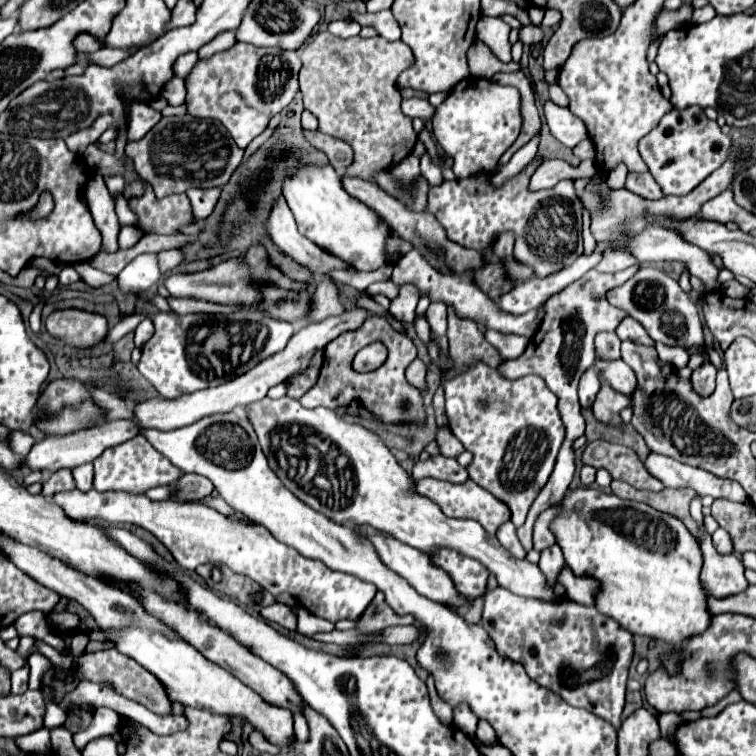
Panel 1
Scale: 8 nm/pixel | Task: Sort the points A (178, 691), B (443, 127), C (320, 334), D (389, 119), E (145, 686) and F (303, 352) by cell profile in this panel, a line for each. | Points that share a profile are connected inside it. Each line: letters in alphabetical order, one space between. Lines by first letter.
A
B
C F
D
E

